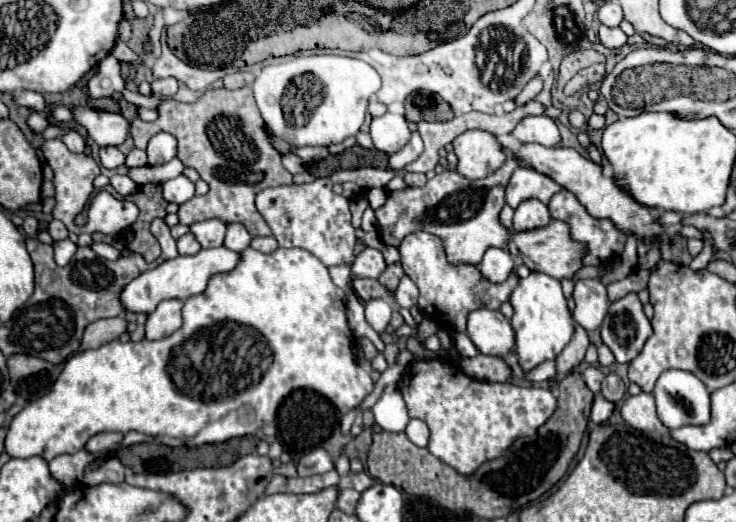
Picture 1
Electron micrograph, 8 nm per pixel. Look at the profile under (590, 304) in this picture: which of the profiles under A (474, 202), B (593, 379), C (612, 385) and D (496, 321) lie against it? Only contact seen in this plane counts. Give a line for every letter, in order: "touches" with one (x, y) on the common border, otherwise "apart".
A: apart
B: apart
C: apart
D: apart

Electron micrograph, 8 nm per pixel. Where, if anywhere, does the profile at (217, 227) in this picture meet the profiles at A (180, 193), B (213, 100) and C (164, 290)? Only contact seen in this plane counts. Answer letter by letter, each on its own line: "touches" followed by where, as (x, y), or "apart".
A: apart
B: touches (209, 218)
C: touches (212, 247)

